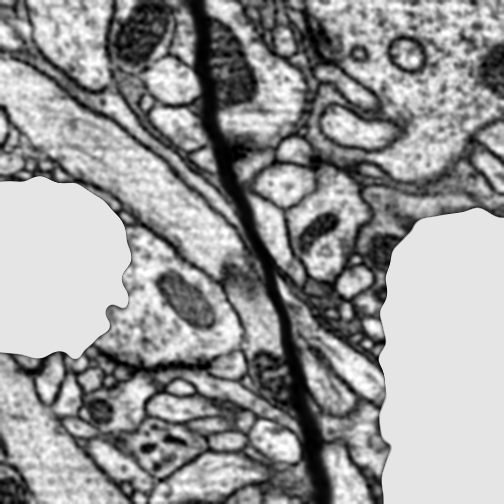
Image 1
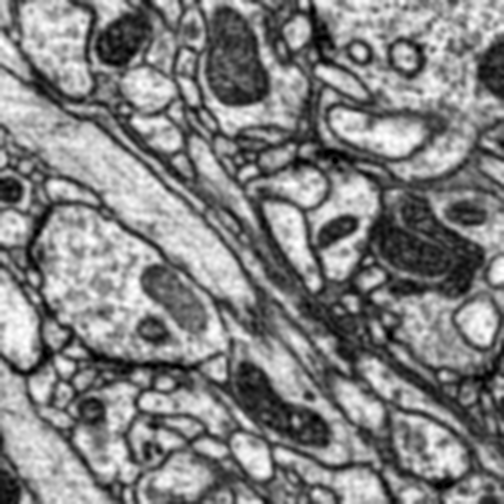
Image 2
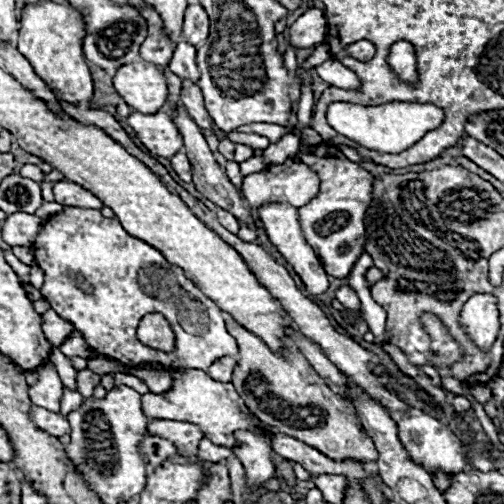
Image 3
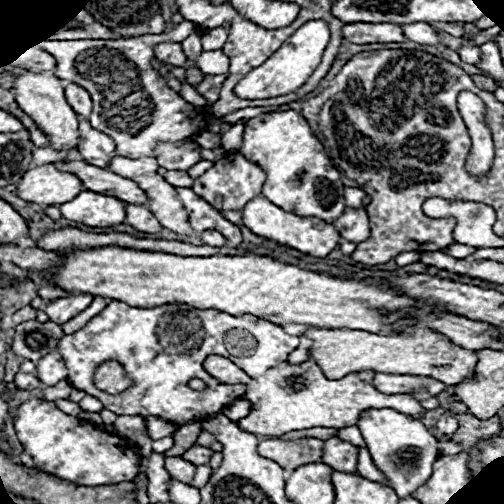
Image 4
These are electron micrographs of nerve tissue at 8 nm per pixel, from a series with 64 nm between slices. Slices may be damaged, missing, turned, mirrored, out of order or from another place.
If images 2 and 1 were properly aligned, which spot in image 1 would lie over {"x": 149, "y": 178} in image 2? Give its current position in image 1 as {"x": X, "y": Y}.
{"x": 170, "y": 176}

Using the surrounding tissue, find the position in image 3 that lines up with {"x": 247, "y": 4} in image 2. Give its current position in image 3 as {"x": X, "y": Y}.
{"x": 253, "y": 0}

